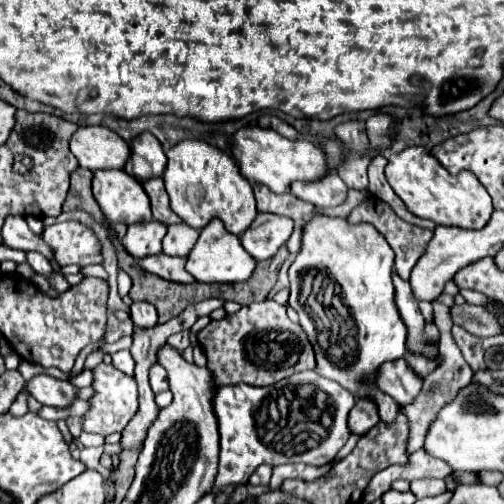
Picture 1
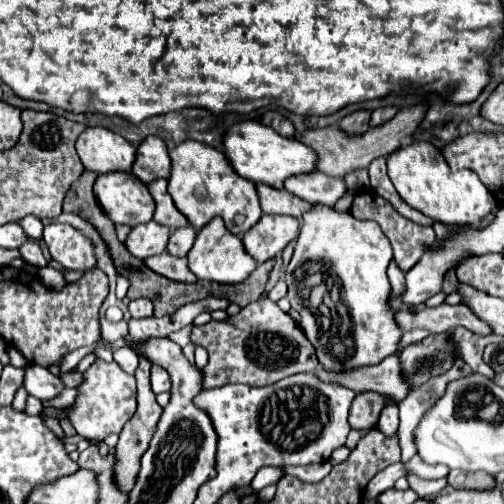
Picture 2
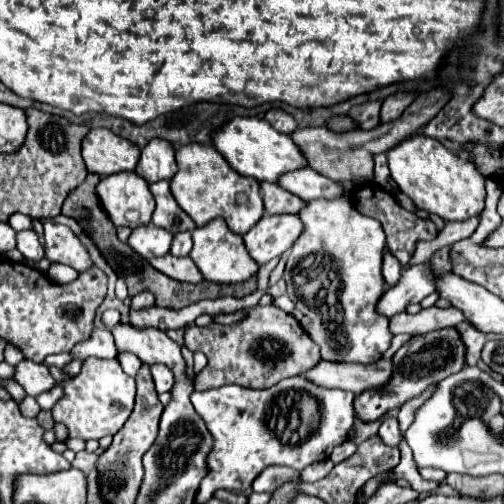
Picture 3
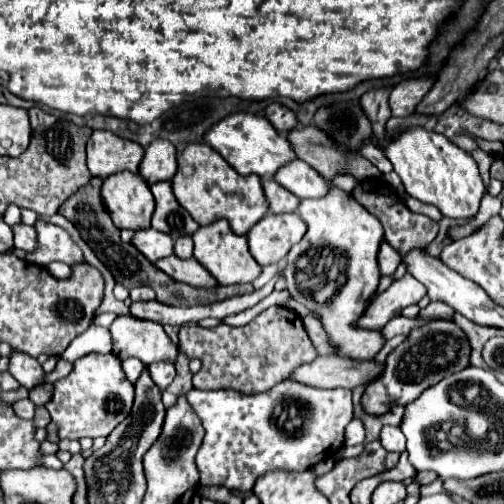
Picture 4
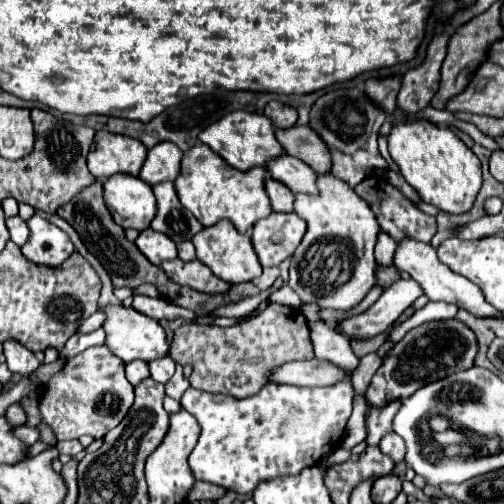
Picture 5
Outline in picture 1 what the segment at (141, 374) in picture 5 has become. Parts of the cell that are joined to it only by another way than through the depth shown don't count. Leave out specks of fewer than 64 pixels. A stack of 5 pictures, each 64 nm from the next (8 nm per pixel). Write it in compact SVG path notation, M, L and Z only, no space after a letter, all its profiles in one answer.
M120 350L120 352L112 354L112 364L116 368L120 368L124 374L134 376L134 358L132 358L130 350Z

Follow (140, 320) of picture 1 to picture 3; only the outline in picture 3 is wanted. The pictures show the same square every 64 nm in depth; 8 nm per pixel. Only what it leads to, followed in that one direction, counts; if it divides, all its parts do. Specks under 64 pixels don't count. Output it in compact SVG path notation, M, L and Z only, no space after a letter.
M140 292L140 294L132 296L130 306L132 308L148 308L148 306L154 306L154 296L150 292Z

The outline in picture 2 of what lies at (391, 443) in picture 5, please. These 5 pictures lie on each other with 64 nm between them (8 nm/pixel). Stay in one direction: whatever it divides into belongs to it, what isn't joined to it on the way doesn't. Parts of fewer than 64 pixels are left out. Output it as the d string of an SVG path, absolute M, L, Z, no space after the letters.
M388 406L384 410L384 414L380 414L380 420L378 420L378 428L382 434L386 434L388 438L396 434L398 430L398 406Z

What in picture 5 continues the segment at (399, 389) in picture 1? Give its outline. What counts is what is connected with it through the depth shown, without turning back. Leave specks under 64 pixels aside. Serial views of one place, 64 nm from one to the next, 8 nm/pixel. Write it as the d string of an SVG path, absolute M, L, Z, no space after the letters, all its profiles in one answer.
M306 360L306 362L284 362L278 368L272 368L270 376L276 384L294 384L294 386L328 386L344 378L336 366L324 360Z

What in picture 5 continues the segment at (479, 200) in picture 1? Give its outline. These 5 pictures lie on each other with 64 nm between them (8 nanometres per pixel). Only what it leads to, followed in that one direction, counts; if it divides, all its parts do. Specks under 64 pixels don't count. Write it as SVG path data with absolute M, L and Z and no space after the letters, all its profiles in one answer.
M394 110L392 130L388 134L388 152L400 166L402 176L414 186L420 198L446 212L468 212L482 184L478 156L446 126L436 126L430 120L414 120L408 112Z

